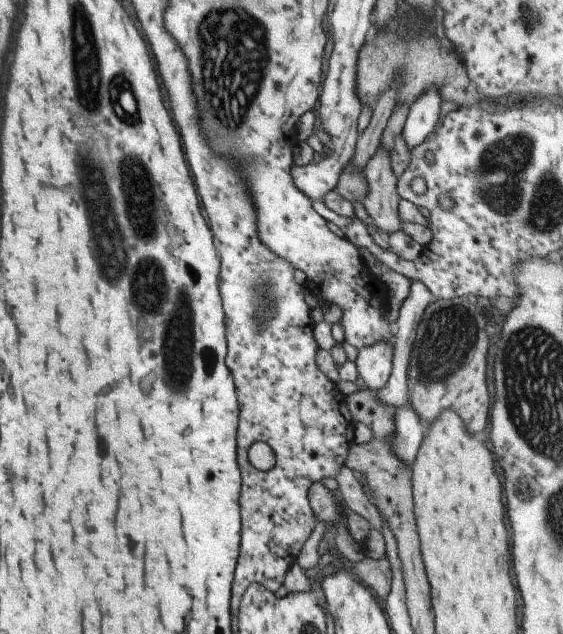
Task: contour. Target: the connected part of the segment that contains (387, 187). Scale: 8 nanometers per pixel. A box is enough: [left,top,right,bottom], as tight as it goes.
[361,145,401,234]

